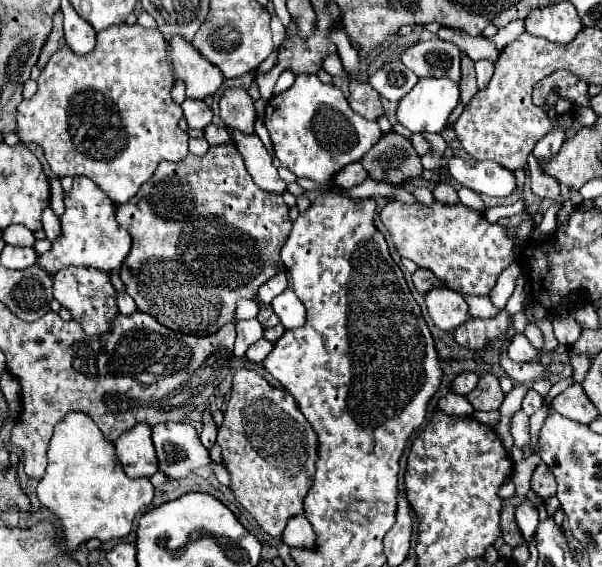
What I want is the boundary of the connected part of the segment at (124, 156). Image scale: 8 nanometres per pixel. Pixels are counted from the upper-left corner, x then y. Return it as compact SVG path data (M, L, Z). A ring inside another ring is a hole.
M116 24L116 26L110 26L102 32L98 32L98 38L96 38L96 48L86 54L86 56L78 56L74 54L68 46L60 48L50 60L48 60L48 66L44 66L44 70L40 72L38 76L38 92L30 98L30 100L24 100L20 106L18 106L18 114L16 114L16 136L20 138L22 144L26 142L32 142L32 144L38 144L42 146L44 150L44 156L50 164L50 170L62 178L62 176L88 176L90 180L94 180L104 192L106 196L114 202L114 204L120 204L120 202L128 202L136 192L138 188L152 178L156 166L160 160L182 160L186 158L188 154L188 134L180 130L178 122L182 118L182 108L172 100L170 96L170 90L176 82L176 76L172 72L172 66L170 66L170 60L168 60L168 44L162 36L160 30L152 30L152 28L142 28L140 24Z

